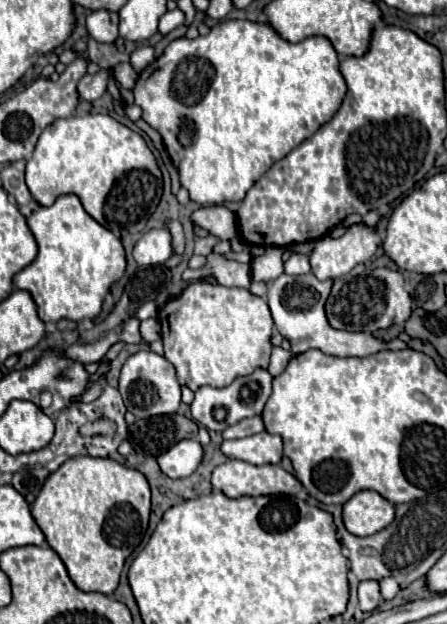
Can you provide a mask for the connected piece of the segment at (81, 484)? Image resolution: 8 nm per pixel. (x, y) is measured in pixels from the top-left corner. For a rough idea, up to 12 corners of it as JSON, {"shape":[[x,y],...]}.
{"shape":[[51,473],[31,513],[85,593],[113,595],[145,535],[143,473]]}

